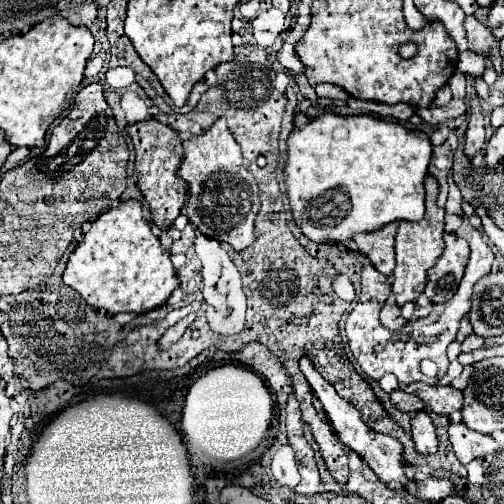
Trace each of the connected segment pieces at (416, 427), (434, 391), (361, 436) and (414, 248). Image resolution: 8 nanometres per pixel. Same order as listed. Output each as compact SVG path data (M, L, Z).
M425 411L415 413L415 417L411 419L411 437L419 453L437 453L439 439L429 413Z
M411 383L411 385L401 385L403 391L407 393L415 393L431 413L435 415L451 415L453 411L459 411L463 405L463 395L459 389L447 385L447 387L439 387L439 385L425 385L425 383Z
M301 357L299 365L301 365L301 373L303 373L305 379L309 381L313 393L315 393L317 399L321 401L323 411L325 411L329 423L333 425L333 429L335 429L339 441L345 443L345 445L347 445L349 449L353 449L355 453L359 453L359 457L361 457L363 461L367 461L367 465L375 471L375 475L377 475L383 483L395 481L395 483L399 483L399 485L405 485L409 479L407 479L405 473L403 473L403 457L401 457L403 447L401 447L401 443L399 443L395 437L389 437L389 435L371 431L371 429L361 421L361 415L359 415L359 411L355 409L355 405L351 405L349 401L345 401L345 399L341 399L341 397L337 395L337 391L333 389L333 385L331 385L329 381L325 381L325 379L317 373L317 369L315 369L315 365L311 363L309 357Z
M427 177L425 179L425 217L417 223L409 223L403 221L399 223L397 229L397 239L395 239L395 253L397 253L397 265L393 269L393 295L399 303L399 307L403 307L407 301L417 301L417 297L423 293L425 285L427 285L427 269L437 261L437 257L443 251L443 215L445 211L439 209L435 205L437 201L437 181L435 177Z

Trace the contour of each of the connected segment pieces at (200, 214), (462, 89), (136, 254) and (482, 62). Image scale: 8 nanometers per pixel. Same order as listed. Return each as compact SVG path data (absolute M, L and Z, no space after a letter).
M219 117L211 129L183 141L183 149L179 177L189 183L183 215L187 215L189 221L211 239L227 241L237 251L249 247L255 241L253 221L259 213L259 189L253 175L243 165L241 149L227 129L225 119Z
M457 71L457 73L453 75L453 79L449 81L449 85L451 85L451 93L453 93L455 99L467 101L467 79L465 79L463 73Z
M137 199L121 201L117 207L105 211L97 221L93 221L91 229L83 235L83 241L75 247L67 261L67 269L63 273L63 281L73 287L91 307L105 309L107 313L145 313L157 309L167 303L173 289L179 285L177 273L169 259L169 251L163 249L159 239L151 233L149 223L143 217L143 207Z
M461 51L459 53L459 63L457 69L469 75L483 75L487 63L491 59L485 53L475 53L475 51Z

